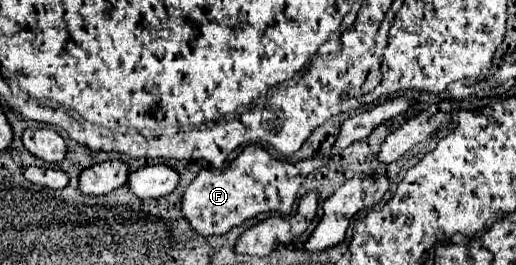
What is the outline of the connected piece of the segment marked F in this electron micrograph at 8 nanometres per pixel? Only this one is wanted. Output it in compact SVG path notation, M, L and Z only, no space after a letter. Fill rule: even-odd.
M248 145L240 157L228 165L228 171L214 173L204 169L198 173L184 193L182 213L200 235L228 233L232 227L238 227L264 211L290 213L302 181L316 167L320 167L320 159L288 163L270 155L262 145Z

